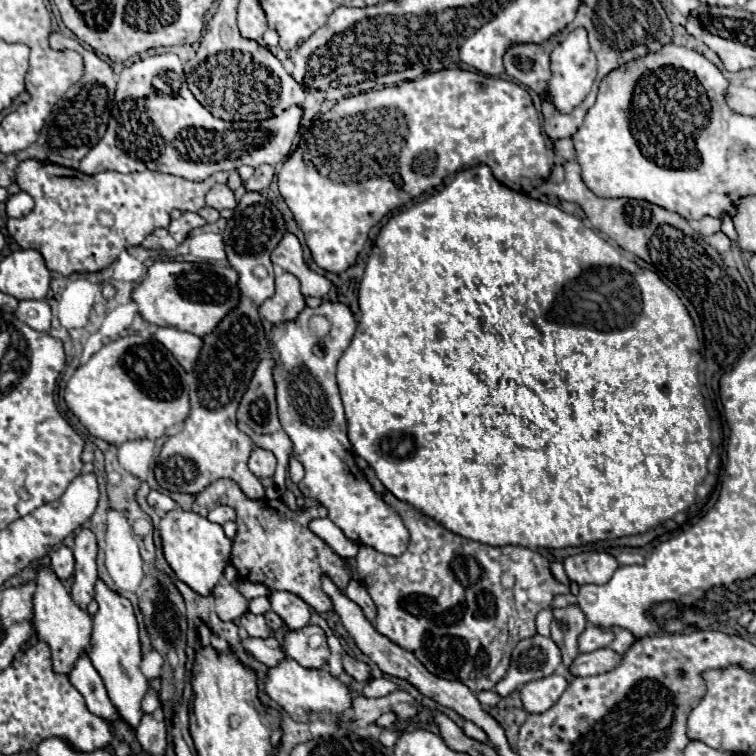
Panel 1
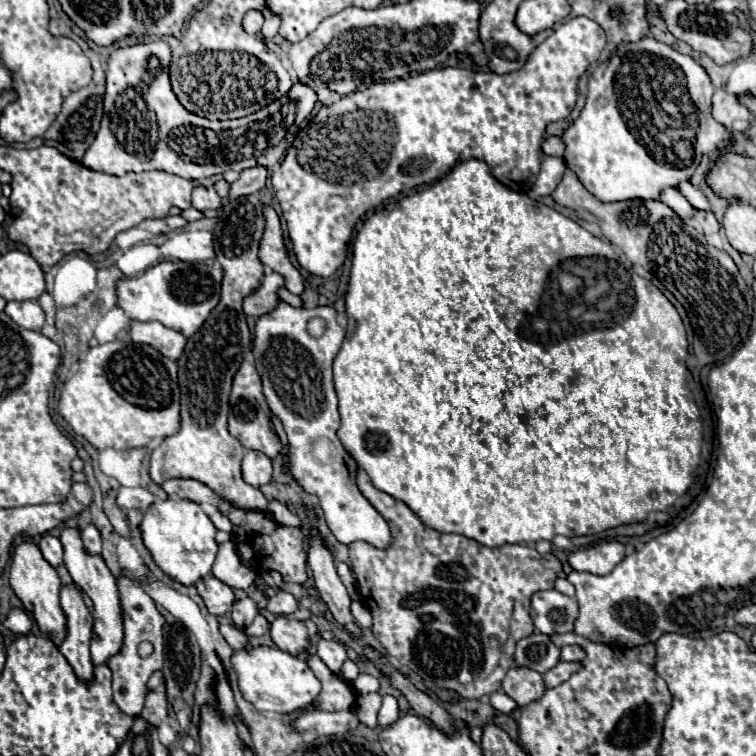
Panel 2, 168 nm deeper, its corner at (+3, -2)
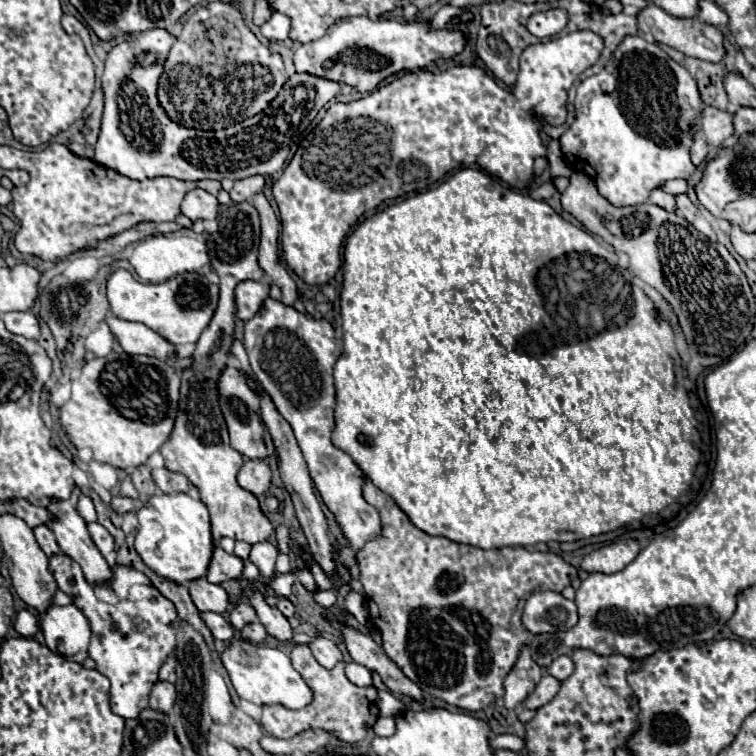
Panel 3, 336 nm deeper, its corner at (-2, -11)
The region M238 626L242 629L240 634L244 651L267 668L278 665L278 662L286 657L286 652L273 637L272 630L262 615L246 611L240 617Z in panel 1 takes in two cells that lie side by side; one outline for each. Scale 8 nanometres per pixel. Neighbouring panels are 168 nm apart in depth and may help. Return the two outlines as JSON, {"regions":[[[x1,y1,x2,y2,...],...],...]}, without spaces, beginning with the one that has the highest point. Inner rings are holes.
{"regions":[[[250,611,243,613,238,621,238,626,249,637,259,637,266,639,266,637,272,636,272,630,267,625,267,621,262,615,256,615]],[[240,631,240,634,244,651,266,665,267,668,278,665,278,662,286,657,286,652,273,635,261,639,259,637,249,637,244,631]]]}

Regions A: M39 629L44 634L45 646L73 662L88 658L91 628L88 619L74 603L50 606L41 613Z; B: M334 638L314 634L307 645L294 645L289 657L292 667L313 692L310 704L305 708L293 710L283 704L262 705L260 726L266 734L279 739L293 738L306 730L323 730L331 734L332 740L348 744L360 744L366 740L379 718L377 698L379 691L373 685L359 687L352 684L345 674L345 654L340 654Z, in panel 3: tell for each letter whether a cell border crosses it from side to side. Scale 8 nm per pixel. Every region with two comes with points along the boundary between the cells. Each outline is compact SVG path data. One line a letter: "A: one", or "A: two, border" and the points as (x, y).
A: one
B: two, border (307, 645), (311, 654), (324, 667), (331, 668), (340, 659), (344, 660)

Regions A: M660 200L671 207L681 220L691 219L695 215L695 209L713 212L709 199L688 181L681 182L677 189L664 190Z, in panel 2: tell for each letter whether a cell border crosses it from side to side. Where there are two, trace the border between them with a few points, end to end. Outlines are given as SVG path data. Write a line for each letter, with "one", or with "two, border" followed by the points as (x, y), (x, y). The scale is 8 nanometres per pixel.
A: two, border (677, 188), (685, 198), (695, 208)

